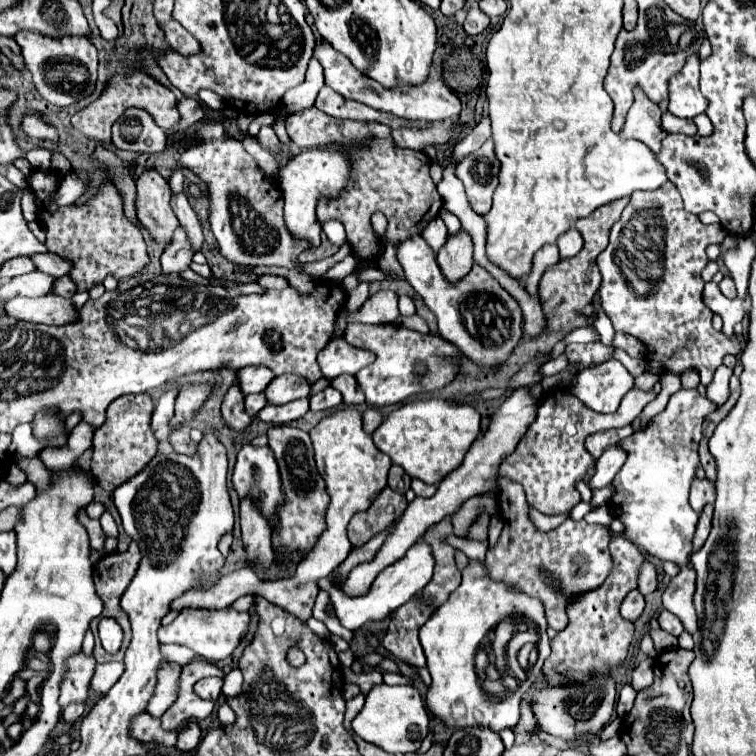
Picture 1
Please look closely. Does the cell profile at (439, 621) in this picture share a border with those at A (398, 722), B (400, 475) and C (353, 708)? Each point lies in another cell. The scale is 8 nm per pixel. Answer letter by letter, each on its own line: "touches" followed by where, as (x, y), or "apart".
A: touches (427, 707)
B: apart
C: apart

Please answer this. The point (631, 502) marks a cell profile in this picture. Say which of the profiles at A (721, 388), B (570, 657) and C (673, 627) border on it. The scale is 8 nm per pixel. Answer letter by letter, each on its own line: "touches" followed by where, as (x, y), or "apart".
A: touches (710, 400)
B: touches (634, 544)
C: touches (675, 616)

